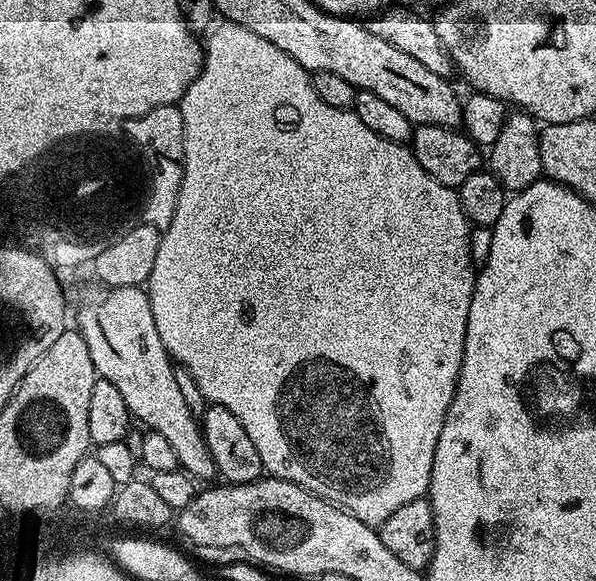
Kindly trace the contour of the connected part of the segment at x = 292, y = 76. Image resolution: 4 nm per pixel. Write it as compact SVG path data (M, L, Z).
M231 21L218 23L206 35L208 43L206 39L204 67L190 85L190 89L186 89L178 104L184 126L182 189L178 189L178 205L174 209L174 217L168 228L161 234L158 257L154 257L154 269L150 269L150 277L146 284L150 313L154 313L154 325L158 328L158 337L162 337L162 345L166 349L168 358L186 373L190 373L190 377L194 377L194 385L202 389L204 398L209 404L225 407L230 413L234 413L234 417L238 417L238 421L242 421L242 429L250 433L250 441L254 441L254 446L258 449L258 457L262 457L262 465L269 476L297 483L299 487L305 487L307 491L312 491L318 497L330 501L335 507L343 507L344 510L351 511L354 517L358 517L358 521L379 528L380 524L386 521L386 517L390 517L390 513L402 509L402 505L410 505L410 501L425 498L428 494L430 473L434 465L434 449L438 445L438 433L442 433L442 425L446 421L446 413L450 409L450 401L456 392L456 382L462 369L466 343L466 317L470 317L470 301L476 284L477 272L470 257L470 224L468 218L462 213L457 188L442 185L442 181L434 181L434 177L430 177L430 173L426 173L426 169L418 165L411 146L378 137L374 129L366 129L366 125L362 125L355 110L343 111L326 105L326 101L322 101L322 97L314 93L309 71L302 65L298 65L298 61L294 61L290 53L282 53L278 45L270 45L266 37L258 37L258 33L250 33L250 29L246 29L241 23Z

